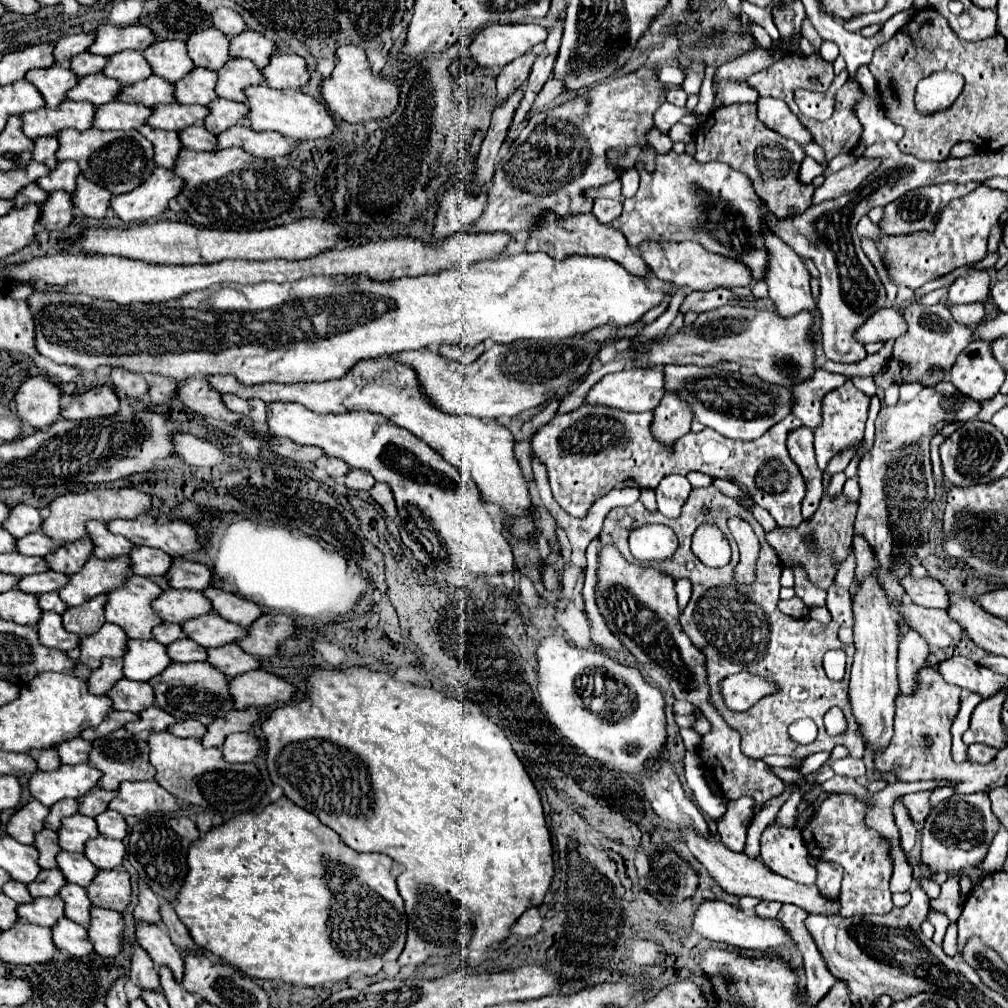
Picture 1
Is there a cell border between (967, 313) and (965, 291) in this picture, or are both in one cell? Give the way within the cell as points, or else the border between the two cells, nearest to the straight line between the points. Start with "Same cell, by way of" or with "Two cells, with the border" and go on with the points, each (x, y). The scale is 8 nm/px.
Two cells, with the border (949, 307), (962, 304), (971, 304), (977, 301), (983, 301), (983, 303), (985, 303)

